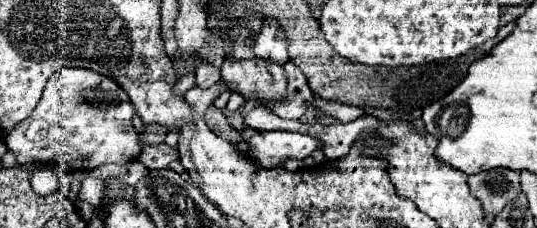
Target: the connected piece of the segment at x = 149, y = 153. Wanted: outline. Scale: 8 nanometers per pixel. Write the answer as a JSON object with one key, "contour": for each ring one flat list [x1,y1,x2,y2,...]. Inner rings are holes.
{"contour":[[154,144,154,146,144,146,138,154,138,160,150,168,150,170,156,170,156,168,168,168,170,162,178,160,178,150,176,148,170,148,166,144]]}

